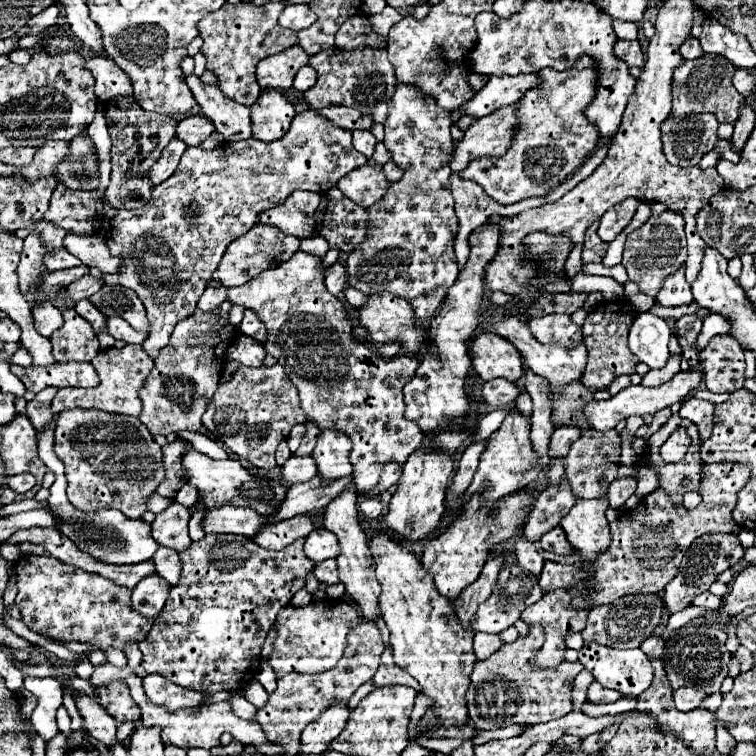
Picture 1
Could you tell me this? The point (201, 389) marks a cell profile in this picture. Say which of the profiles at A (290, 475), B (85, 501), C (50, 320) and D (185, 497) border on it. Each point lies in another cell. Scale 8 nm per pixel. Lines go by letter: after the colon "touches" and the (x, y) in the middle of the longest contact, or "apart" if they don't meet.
A: apart
B: touches (145, 426)
C: apart
D: apart

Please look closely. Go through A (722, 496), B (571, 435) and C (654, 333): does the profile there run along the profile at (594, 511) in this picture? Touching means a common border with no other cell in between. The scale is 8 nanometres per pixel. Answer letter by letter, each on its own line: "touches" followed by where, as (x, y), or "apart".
A: touches (606, 547)
B: apart
C: apart

